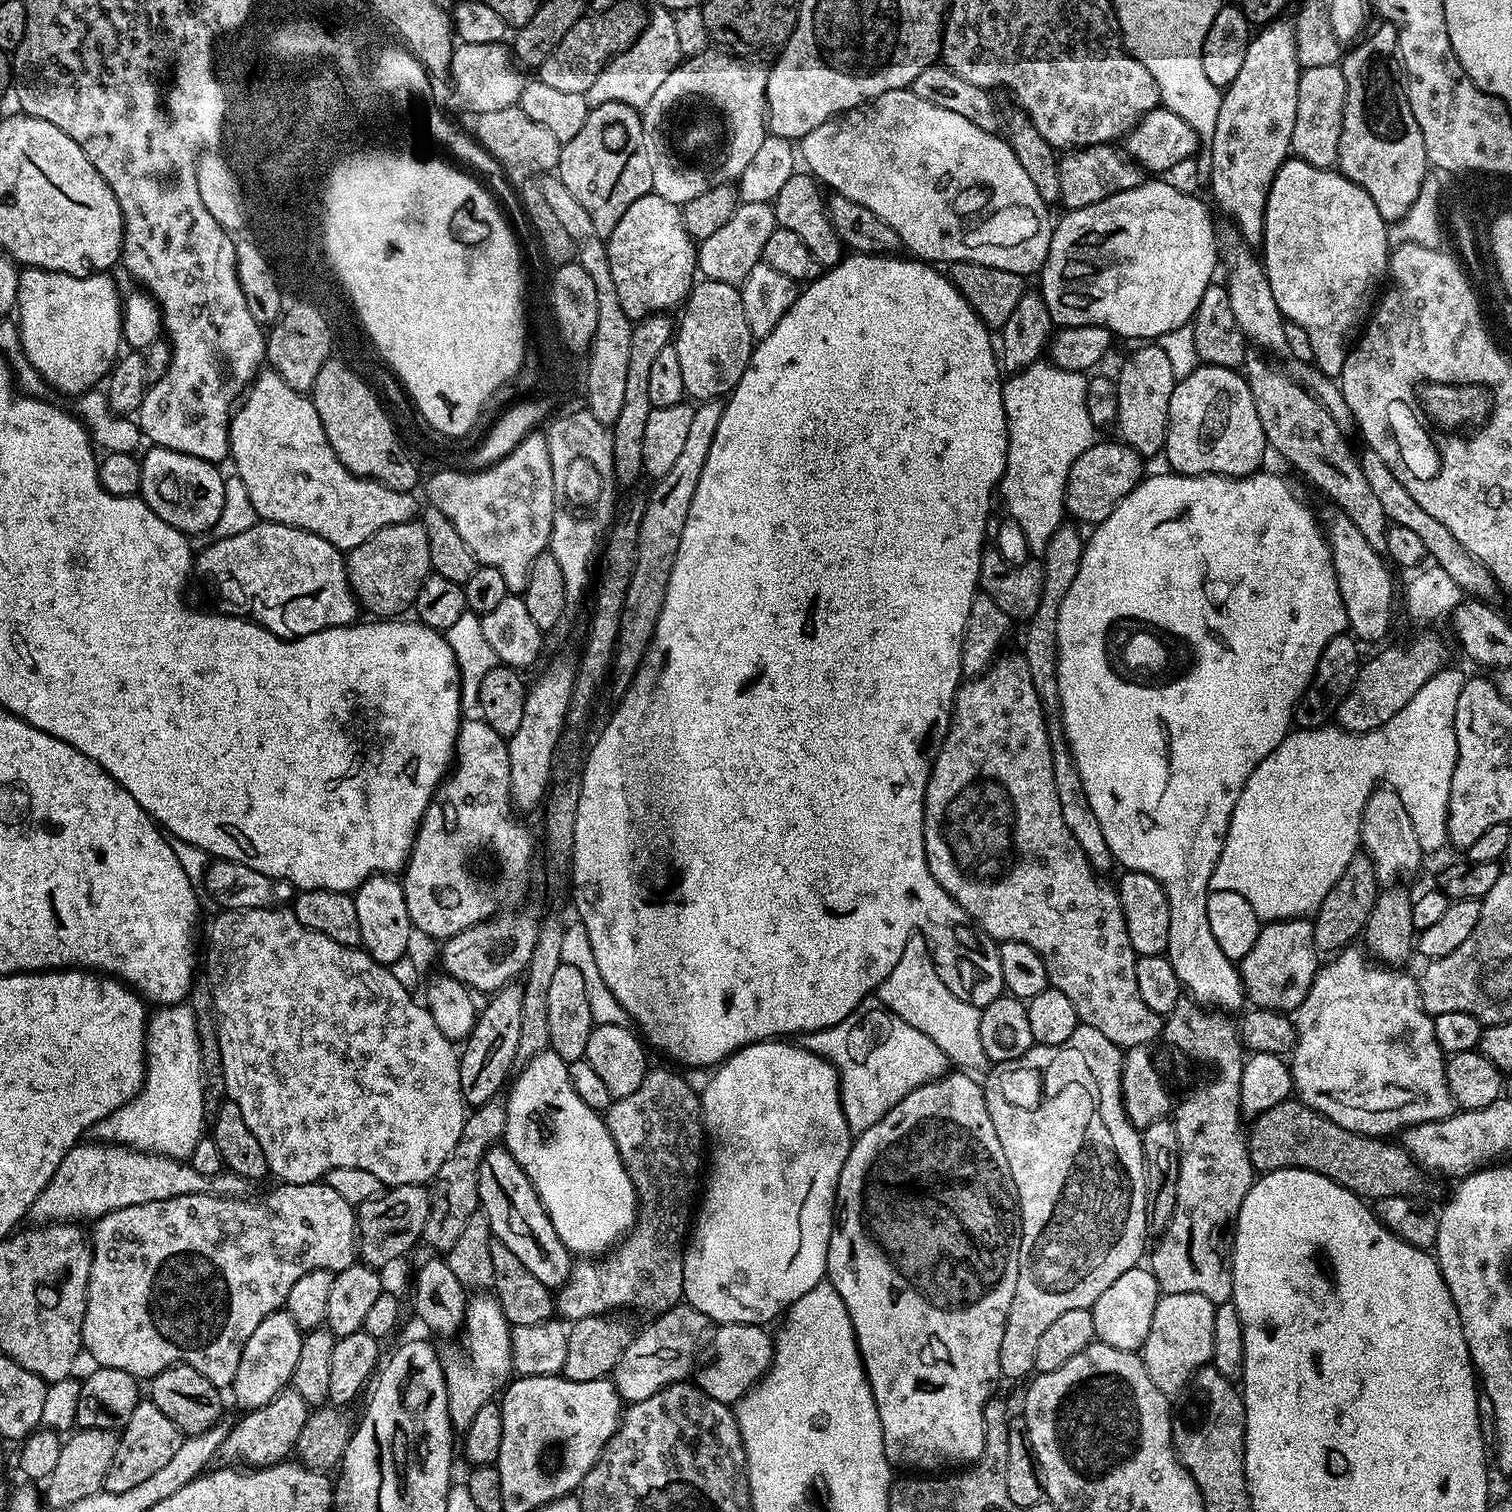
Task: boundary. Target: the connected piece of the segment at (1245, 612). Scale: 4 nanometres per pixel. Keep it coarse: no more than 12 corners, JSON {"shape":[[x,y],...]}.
{"shape":[[1145,475],[1058,610],[1064,736],[1206,1008],[1208,883],[1348,628],[1280,476]]}

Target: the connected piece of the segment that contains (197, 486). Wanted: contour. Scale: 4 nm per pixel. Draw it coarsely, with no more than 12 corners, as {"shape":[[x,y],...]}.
{"shape":[[169,448],[143,453],[144,503],[185,534],[211,533],[225,477]]}

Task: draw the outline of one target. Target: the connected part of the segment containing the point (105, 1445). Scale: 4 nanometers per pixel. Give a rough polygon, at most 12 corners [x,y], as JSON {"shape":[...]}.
{"shape":[[84,1428],[63,1441],[42,1488],[53,1510],[101,1491],[117,1433]]}

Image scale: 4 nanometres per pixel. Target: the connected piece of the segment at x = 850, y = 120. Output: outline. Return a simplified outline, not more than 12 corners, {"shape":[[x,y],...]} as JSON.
{"shape":[[890,90],[806,134],[925,262],[1025,278],[1053,217],[1003,135]]}

